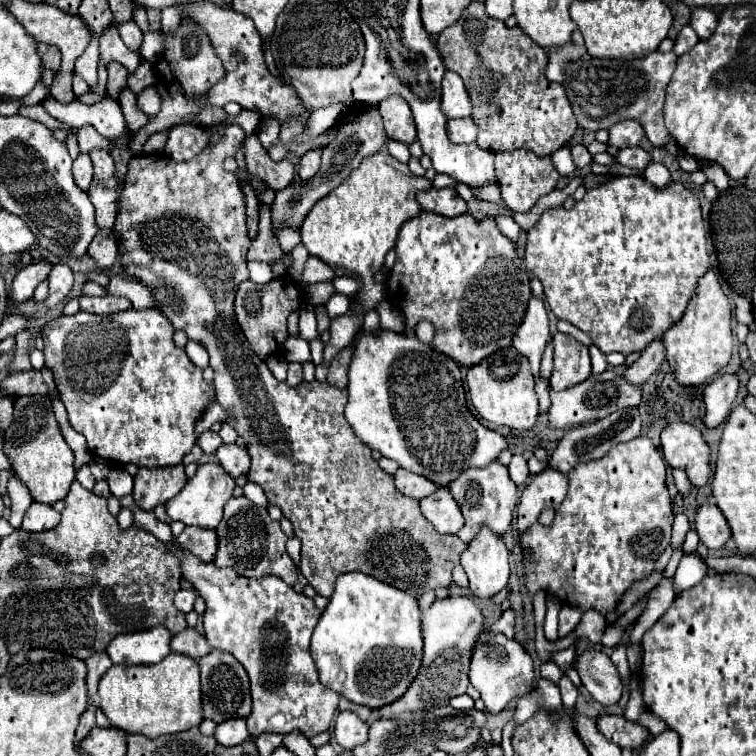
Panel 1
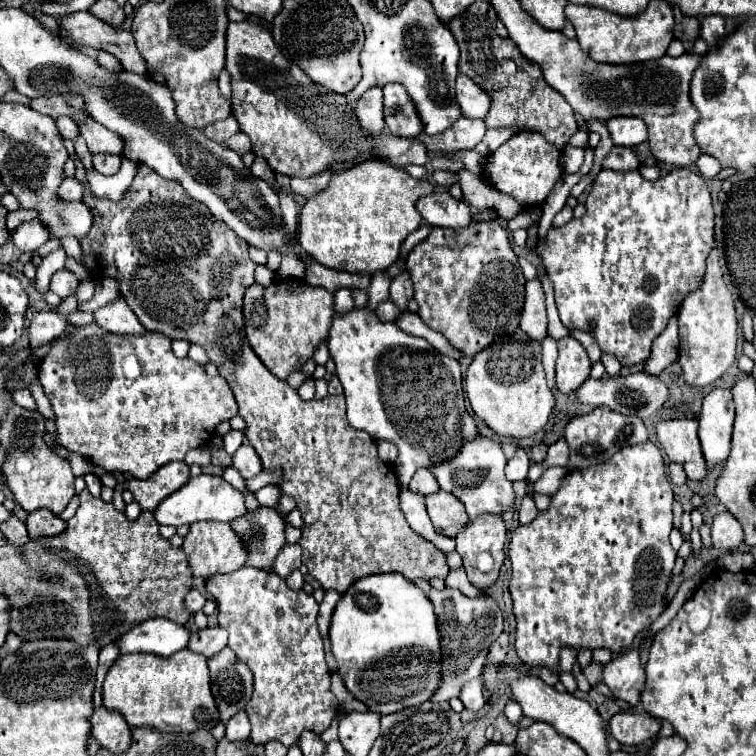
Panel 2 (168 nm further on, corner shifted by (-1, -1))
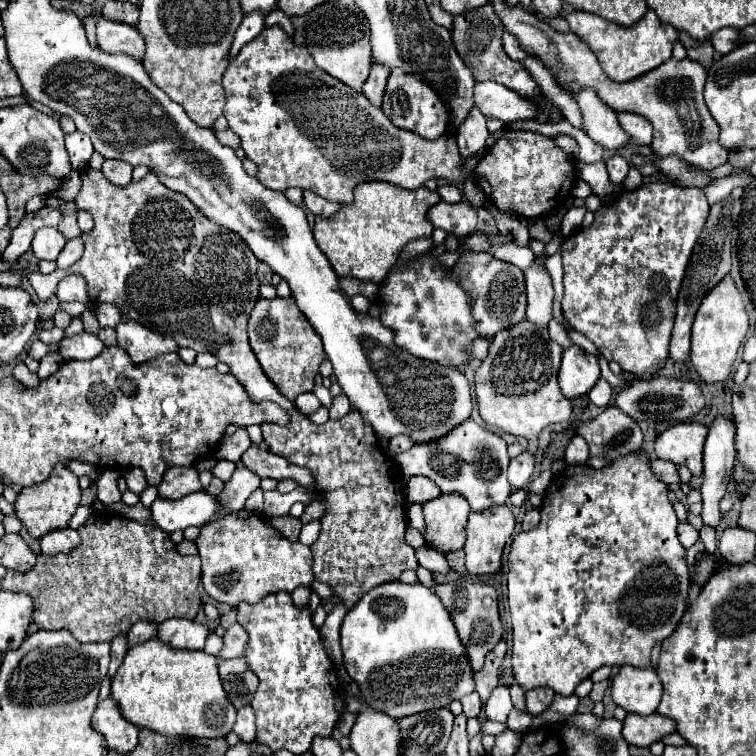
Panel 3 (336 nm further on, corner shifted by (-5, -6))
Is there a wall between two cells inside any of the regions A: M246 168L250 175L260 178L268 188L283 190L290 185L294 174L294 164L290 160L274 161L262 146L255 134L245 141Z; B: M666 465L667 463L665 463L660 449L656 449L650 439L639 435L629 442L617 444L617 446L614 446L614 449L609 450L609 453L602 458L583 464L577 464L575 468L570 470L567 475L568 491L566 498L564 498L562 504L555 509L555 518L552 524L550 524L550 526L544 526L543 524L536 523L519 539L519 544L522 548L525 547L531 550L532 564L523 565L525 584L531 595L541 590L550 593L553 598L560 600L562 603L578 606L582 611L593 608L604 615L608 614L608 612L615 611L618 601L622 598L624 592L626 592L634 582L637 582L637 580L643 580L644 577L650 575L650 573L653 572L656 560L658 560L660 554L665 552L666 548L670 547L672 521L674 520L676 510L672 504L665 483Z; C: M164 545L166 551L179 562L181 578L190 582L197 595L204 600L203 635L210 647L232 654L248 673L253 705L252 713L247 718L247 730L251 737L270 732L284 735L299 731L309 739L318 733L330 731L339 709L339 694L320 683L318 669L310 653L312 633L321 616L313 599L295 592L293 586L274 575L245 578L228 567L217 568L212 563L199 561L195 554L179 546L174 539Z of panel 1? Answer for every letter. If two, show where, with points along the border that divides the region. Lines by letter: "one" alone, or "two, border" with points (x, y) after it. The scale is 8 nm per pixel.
A: one
B: one
C: one

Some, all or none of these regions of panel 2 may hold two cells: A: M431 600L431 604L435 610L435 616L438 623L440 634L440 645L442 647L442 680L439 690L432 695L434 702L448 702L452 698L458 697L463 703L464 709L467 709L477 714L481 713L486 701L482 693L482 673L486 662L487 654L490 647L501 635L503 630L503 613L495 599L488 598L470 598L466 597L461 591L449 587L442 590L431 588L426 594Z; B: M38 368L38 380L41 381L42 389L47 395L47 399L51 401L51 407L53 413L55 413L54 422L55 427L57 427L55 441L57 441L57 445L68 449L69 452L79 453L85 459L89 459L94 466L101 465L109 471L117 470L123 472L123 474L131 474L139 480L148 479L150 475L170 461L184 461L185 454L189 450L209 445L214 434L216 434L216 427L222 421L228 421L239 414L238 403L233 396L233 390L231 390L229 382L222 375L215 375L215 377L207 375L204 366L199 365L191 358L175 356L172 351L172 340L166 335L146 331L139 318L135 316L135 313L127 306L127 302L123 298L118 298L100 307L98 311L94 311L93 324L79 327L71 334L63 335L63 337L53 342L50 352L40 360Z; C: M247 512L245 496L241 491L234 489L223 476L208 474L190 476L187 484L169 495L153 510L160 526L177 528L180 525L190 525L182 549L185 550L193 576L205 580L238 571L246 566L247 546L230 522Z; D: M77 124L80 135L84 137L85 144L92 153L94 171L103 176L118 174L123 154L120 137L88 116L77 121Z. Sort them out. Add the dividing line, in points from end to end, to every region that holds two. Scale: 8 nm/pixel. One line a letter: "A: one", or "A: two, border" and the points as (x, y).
A: two, border (481, 678), (476, 677), (467, 680), (458, 693), (459, 697)
B: two, border (93, 322), (114, 334), (135, 335), (146, 331)
C: two, border (229, 522), (198, 520), (190, 525)
D: two, border (92, 155), (104, 152), (121, 156)

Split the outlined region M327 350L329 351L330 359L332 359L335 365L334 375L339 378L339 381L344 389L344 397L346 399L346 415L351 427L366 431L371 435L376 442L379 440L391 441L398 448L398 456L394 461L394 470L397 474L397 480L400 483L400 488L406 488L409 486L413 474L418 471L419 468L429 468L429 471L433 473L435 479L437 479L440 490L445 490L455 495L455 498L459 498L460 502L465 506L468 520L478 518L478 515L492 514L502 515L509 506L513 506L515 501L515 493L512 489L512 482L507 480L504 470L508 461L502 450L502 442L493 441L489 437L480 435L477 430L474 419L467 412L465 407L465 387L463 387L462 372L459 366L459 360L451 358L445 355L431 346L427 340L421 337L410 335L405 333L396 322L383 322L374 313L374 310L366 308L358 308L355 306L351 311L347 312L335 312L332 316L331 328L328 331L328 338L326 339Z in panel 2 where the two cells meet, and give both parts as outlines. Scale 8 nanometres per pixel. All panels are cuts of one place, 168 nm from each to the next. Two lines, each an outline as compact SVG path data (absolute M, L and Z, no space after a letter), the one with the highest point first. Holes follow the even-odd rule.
M355 306L351 311L333 313L331 328L328 331L326 344L330 359L332 359L333 364L335 365L334 375L339 378L344 389L346 415L349 425L355 429L366 431L366 433L371 435L376 442L379 440L391 441L396 448L398 448L398 456L396 461L394 461L393 466L397 474L397 480L400 483L400 488L406 488L409 486L413 474L416 473L419 468L429 468L447 462L454 458L455 454L458 454L459 449L462 448L466 439L475 438L476 435L479 434L474 419L469 415L467 412L468 410L465 407L465 387L463 387L459 360L436 351L427 340L410 335L410 333L405 333L402 328L396 325L396 322L383 322L383 320L380 320L379 317L377 317L374 310L371 310L368 307L358 308Z
M477 434L475 438L466 439L454 458L429 467L429 471L437 479L440 490L459 498L465 506L468 520L471 520L483 514L502 515L509 506L513 506L516 496L512 482L507 480L504 473L507 461L502 450L502 442Z

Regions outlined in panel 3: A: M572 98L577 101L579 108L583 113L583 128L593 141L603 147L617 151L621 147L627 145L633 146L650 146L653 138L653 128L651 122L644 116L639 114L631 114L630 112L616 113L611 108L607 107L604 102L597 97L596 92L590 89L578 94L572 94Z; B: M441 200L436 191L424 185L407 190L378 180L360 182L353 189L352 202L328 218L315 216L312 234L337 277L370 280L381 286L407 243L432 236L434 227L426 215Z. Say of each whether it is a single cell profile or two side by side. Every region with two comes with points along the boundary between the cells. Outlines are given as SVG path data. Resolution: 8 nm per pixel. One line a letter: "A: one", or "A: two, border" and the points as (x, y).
A: two, border (618, 113), (616, 115), (618, 124), (628, 136), (630, 144)
B: one

